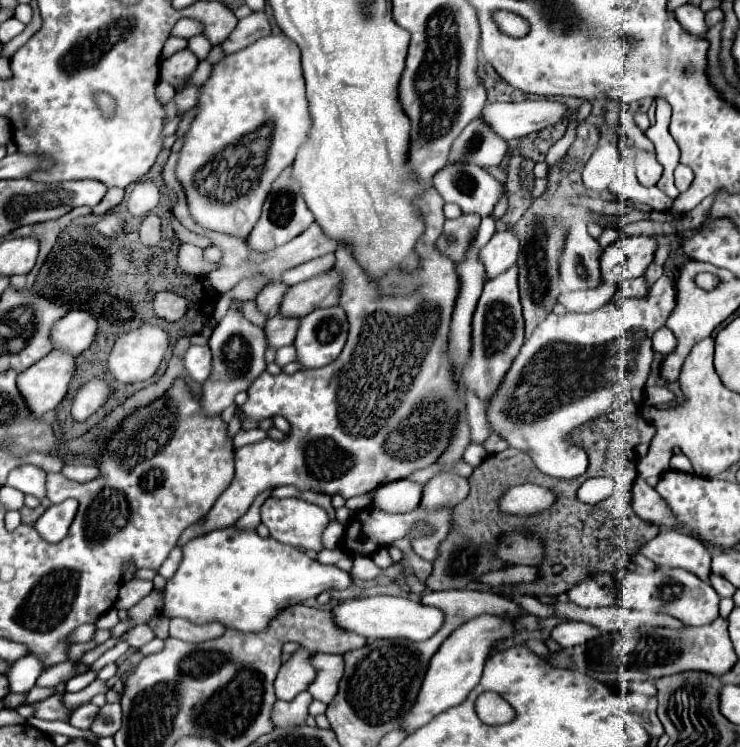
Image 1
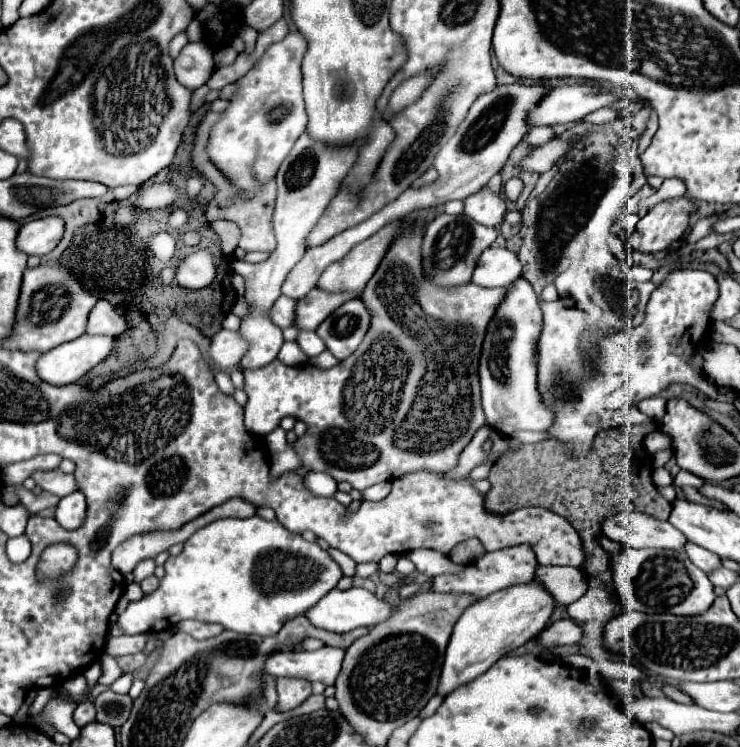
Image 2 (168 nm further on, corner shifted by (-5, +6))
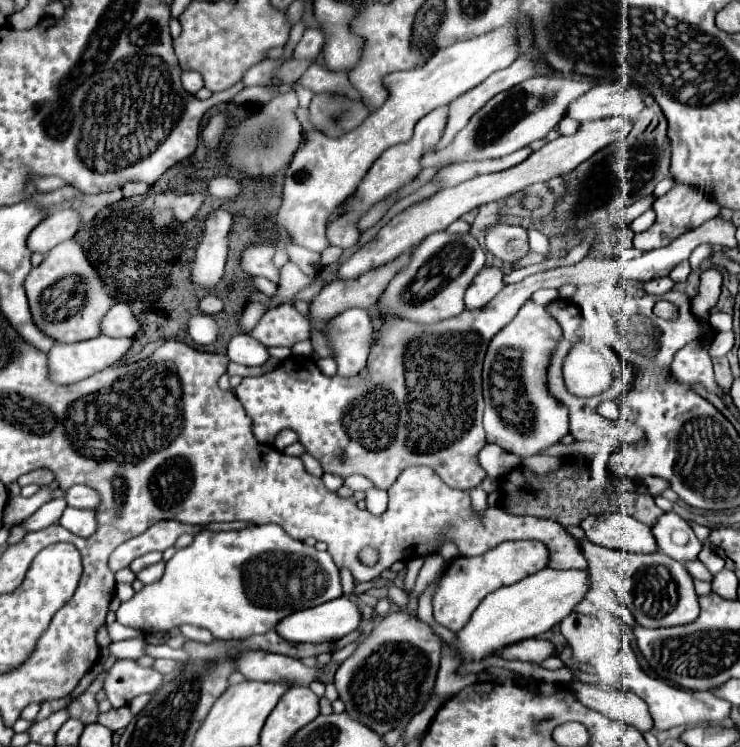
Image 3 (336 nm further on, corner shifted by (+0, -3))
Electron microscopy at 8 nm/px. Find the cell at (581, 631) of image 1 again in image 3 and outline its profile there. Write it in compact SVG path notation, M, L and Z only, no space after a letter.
M525 639L521 643L501 649L497 655L503 659L519 659L533 665L541 665L545 659L555 655L555 645L545 639Z

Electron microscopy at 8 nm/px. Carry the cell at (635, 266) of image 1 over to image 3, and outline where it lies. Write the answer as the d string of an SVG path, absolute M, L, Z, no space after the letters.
M675 185L669 193L665 193L659 199L655 199L653 211L657 215L655 223L647 231L643 231L643 233L639 233L639 235L633 237L633 247L635 249L653 251L653 249L669 245L673 239L681 237L685 231L697 229L697 225L703 225L705 221L717 217L719 205L715 201L711 201L709 197L705 197L701 191L695 191L691 187L685 187L685 185Z

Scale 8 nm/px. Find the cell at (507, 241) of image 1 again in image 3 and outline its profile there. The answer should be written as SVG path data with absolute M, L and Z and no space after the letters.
M485 265L485 269L481 269L481 273L477 273L473 283L465 291L465 307L479 309L479 307L487 305L505 287L503 277L505 277L505 273L501 267Z

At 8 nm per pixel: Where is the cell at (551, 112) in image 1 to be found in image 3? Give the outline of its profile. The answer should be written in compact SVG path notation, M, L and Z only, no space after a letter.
M615 81L605 85L595 85L573 105L569 105L565 117L571 117L575 121L595 121L605 117L623 115L629 119L635 119L643 109L641 89L629 81Z

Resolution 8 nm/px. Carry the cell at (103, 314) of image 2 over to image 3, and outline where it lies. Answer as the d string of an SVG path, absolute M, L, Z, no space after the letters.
M115 303L101 319L101 333L109 337L133 337L137 329L139 323L125 303Z

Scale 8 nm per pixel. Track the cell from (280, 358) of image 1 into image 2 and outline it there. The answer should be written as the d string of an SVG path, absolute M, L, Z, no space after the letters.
M300 330L300 336L296 342L300 344L300 348L304 350L304 354L308 358L314 358L326 350L326 344L318 338L318 334L314 330Z

